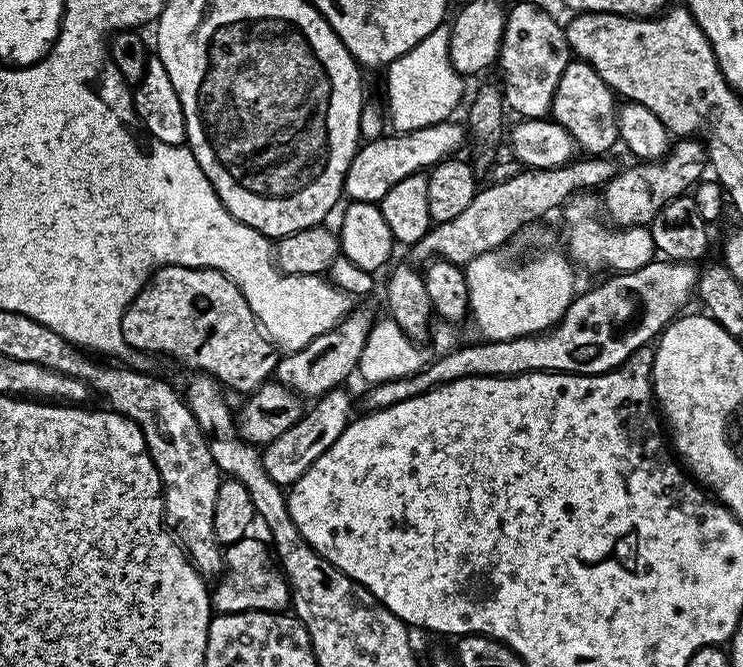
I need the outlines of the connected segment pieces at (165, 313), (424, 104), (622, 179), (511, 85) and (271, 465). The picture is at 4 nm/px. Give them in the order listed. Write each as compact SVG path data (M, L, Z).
M165 264L156 269L151 281L132 299L122 316L122 338L141 354L161 352L181 360L197 373L213 376L225 389L251 394L275 373L278 359L277 349L262 331L256 316L250 310L242 290L234 286L226 274L207 266Z
M442 23L434 30L430 30L430 34L426 34L426 38L422 38L422 42L418 42L418 46L414 46L406 54L402 54L393 64L389 64L386 69L388 75L388 108L386 104L386 112L396 126L427 126L429 124L443 124L449 119L448 116L456 107L465 99L464 84L465 77L456 73L454 66L450 62L450 34L451 27L447 23Z
M680 138L668 149L662 162L640 162L637 168L617 171L616 175L603 185L602 208L607 219L621 228L642 228L651 225L652 219L664 209L669 200L677 200L693 186L699 184L706 172L708 149L696 138Z
M536 4L509 7L504 21L502 46L498 57L499 79L502 81L504 103L526 120L543 120L551 113L558 82L570 63L568 34L550 13Z
M344 386L331 388L321 396L315 397L313 404L316 405L309 412L307 409L300 420L294 422L294 426L290 426L290 430L282 430L278 438L263 445L260 453L262 466L266 474L274 478L276 484L290 486L298 482L298 478L302 478L302 474L306 474L306 470L310 470L310 466L314 466L314 462L318 462L318 458L322 458L322 454L326 454L326 450L330 450L334 442L338 442L338 438L342 438L342 430L346 430L354 416L352 396L346 389Z

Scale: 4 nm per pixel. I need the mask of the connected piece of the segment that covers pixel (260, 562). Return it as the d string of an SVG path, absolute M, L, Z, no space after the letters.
M255 535L243 536L223 549L224 570L211 589L213 609L222 612L282 612L289 607L288 579L280 571L269 545L255 540Z

